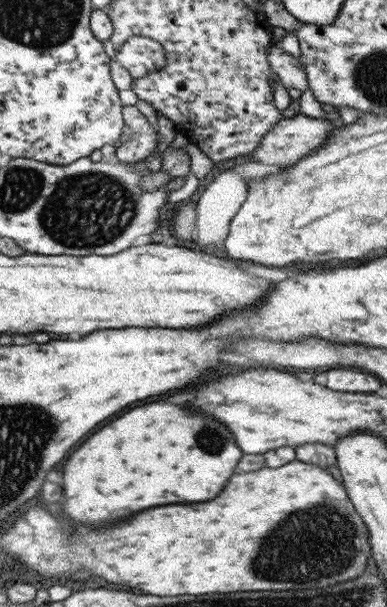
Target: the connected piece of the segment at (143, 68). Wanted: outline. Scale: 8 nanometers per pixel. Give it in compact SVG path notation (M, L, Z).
M136 36L128 38L112 59L119 61L130 72L132 79L139 79L160 71L166 65L167 56L159 42Z

